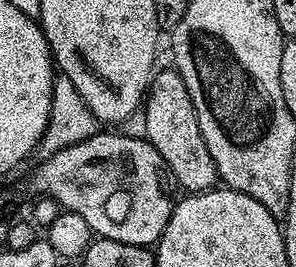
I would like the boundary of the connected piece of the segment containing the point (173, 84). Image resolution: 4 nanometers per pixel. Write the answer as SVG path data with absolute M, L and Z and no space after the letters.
M159 68L155 72L149 90L144 98L144 116L146 119L145 140L164 159L171 178L187 194L205 193L219 184L216 163L208 155L208 143L200 135L200 123L196 119L196 107L188 95L188 87L177 69Z

